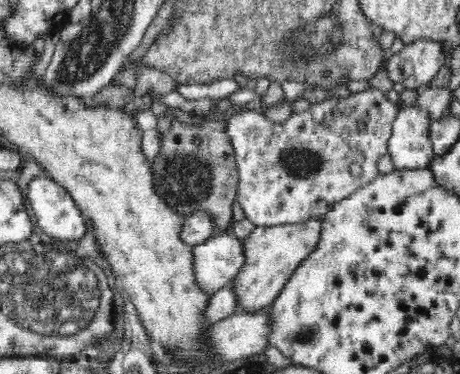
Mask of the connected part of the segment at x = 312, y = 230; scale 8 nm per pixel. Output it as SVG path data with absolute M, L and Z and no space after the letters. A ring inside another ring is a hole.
M316 218L299 224L256 227L247 238L243 238L247 262L232 283L239 295L240 310L258 311L269 308L275 302L303 260L317 250L322 225L322 219Z

